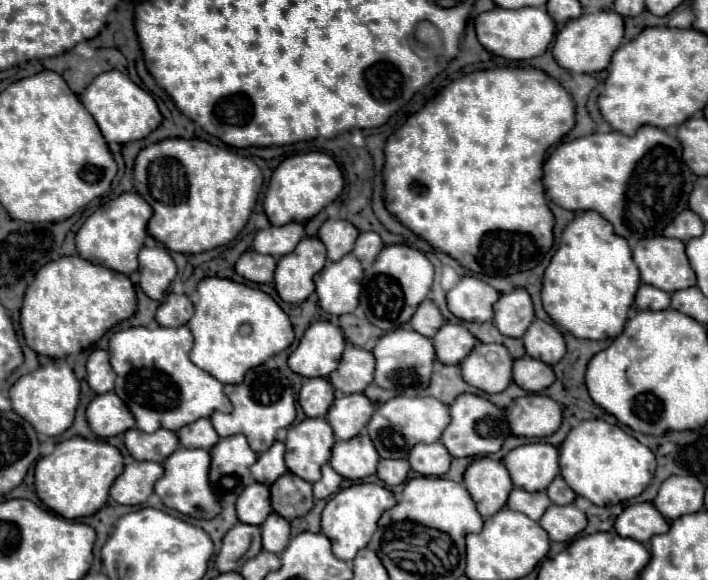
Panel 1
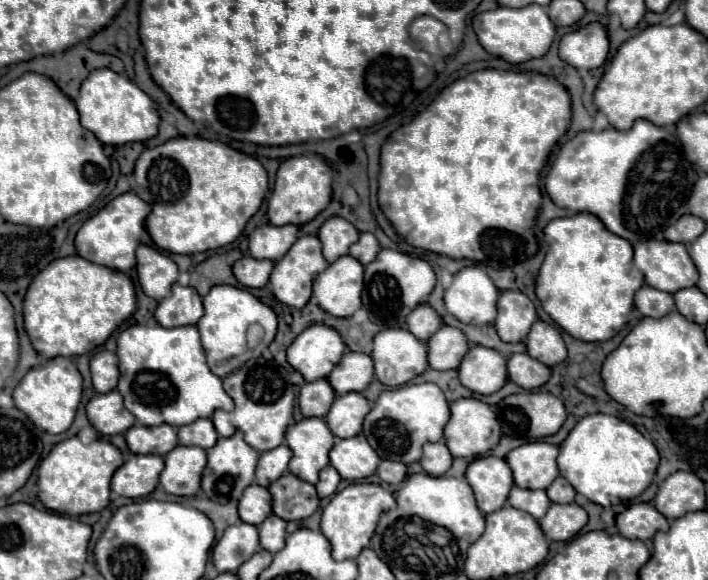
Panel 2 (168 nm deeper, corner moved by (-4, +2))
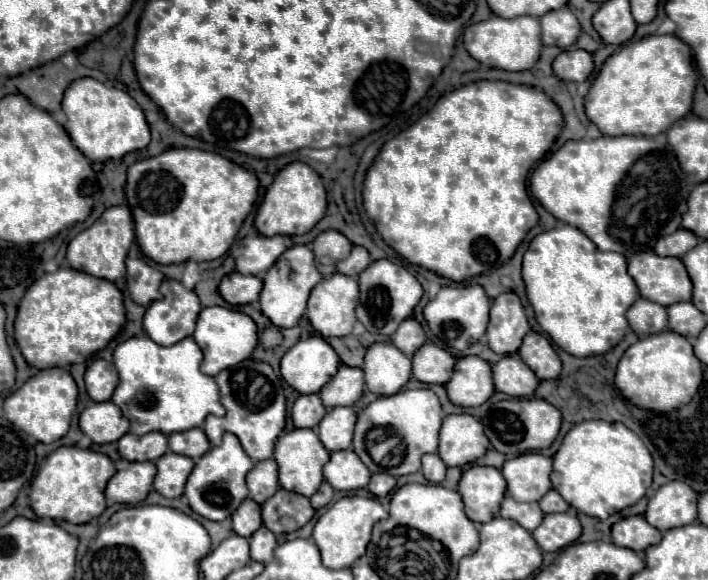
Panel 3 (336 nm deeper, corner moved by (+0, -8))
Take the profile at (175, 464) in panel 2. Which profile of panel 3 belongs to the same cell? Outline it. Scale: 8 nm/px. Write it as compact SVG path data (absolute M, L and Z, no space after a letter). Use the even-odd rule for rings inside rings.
M167 452L157 460L155 490L165 498L179 498L185 492L185 482L193 470L195 462L181 454Z

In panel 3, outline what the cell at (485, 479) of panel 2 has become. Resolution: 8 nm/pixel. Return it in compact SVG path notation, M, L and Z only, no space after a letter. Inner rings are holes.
M471 466L459 480L459 490L465 504L465 514L477 522L489 522L499 514L499 506L507 492L507 482L501 470L493 466Z

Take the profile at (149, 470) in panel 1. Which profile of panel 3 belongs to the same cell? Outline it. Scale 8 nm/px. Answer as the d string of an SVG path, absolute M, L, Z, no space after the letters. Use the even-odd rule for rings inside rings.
M119 459L115 462L118 471L107 484L105 496L117 504L139 504L147 498L155 478L155 464L150 461L129 462Z

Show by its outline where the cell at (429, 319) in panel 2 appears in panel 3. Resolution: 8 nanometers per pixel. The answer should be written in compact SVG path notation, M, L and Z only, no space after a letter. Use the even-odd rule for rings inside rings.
M407 318L405 322L401 322L401 326L397 328L397 332L395 332L395 336L391 340L395 342L395 346L401 352L413 356L413 352L417 352L425 344L427 334L425 334L423 326L415 318Z

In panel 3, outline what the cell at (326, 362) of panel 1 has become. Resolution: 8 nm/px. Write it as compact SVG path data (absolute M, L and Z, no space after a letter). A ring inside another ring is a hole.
M321 338L299 340L281 358L281 376L299 394L315 394L339 368L337 352Z

